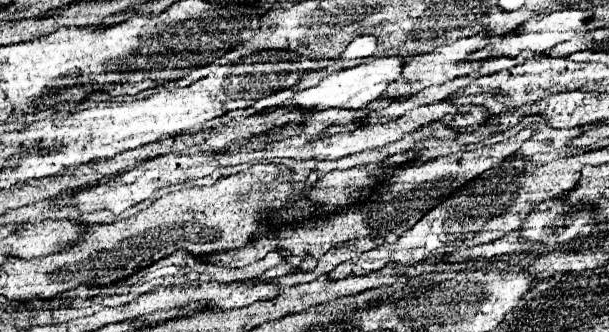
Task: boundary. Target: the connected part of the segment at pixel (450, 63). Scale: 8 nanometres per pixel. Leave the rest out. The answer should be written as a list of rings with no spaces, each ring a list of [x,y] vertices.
[[[482,32],[482,34],[470,36],[470,38],[456,40],[454,44],[448,44],[448,46],[440,46],[440,48],[436,48],[434,52],[409,58],[405,62],[399,79],[392,82],[381,97],[391,100],[412,97],[421,90],[430,87],[430,80],[436,80],[436,84],[442,84],[442,82],[446,82],[446,80],[452,80],[452,78],[458,78],[458,76],[464,76],[464,74],[470,74],[470,72],[478,70],[478,68],[482,66],[482,60],[480,60],[480,62],[464,62],[464,58],[466,58],[468,54],[472,54],[472,52],[488,46],[488,44],[494,42],[494,40],[496,40],[496,36],[490,36],[490,34]]]

